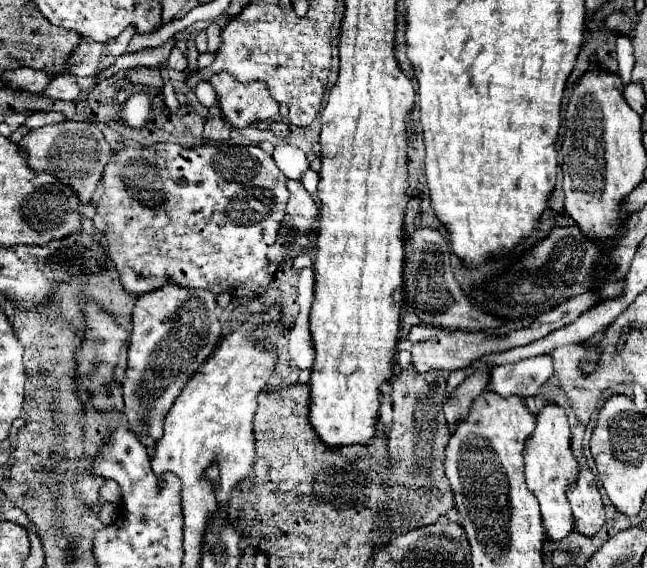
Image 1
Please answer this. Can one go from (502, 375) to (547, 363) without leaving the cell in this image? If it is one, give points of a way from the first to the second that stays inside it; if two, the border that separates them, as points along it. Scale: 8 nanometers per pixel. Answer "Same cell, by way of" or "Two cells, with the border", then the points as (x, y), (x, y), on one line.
Same cell, by way of (525, 370)

